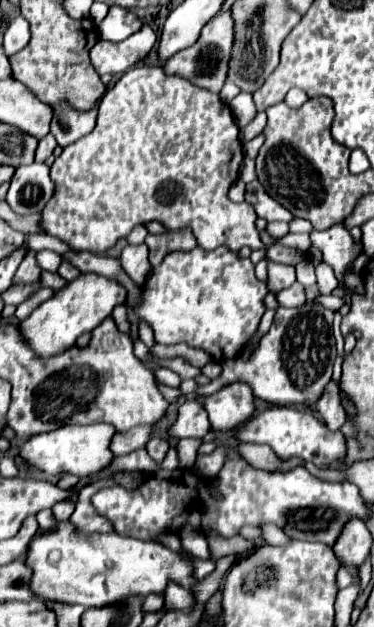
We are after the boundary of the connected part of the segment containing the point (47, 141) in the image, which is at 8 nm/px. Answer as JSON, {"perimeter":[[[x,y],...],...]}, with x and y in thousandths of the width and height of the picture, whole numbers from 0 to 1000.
{"perimeter":[[[123,214],[123,220],[107,223],[102,239],[96,239],[96,258],[118,258],[150,236],[150,220],[139,214]]]}

